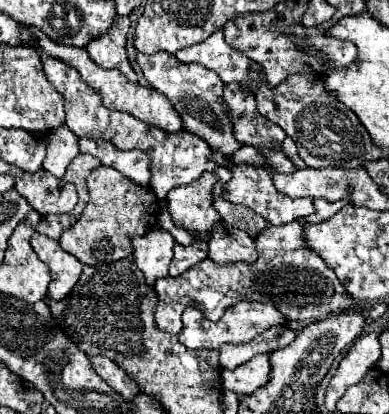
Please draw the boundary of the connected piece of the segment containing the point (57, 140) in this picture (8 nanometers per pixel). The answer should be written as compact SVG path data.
M62 125L54 129L50 135L50 141L46 147L44 169L52 173L54 177L64 177L66 167L78 153L80 153L78 137L68 129L68 125Z

